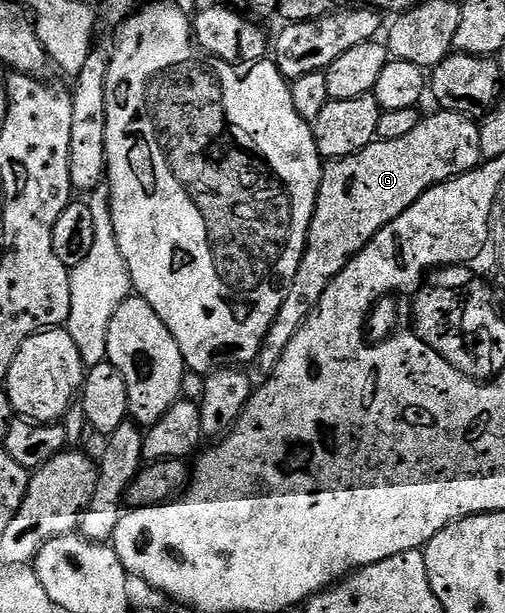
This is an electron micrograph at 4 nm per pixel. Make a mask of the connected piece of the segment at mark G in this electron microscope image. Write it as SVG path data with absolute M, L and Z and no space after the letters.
M437 110L434 116L422 118L415 130L403 138L376 139L363 151L332 161L321 173L309 238L305 242L305 252L301 254L299 270L284 293L276 318L276 331L288 333L291 326L308 316L324 294L325 287L375 233L399 218L399 214L406 212L428 188L462 176L482 160L478 121L461 112Z

